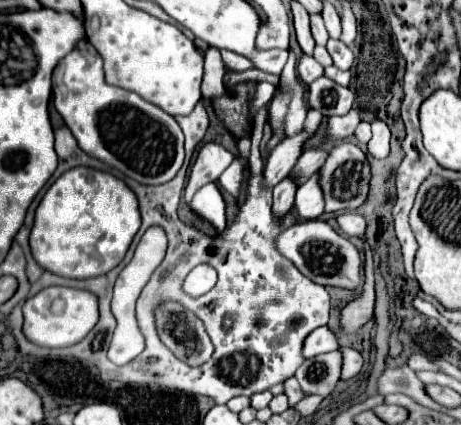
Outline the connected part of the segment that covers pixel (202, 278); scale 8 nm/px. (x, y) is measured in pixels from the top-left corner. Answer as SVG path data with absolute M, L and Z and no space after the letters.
M201 264L193 268L187 275L187 281L185 281L183 289L185 289L185 293L189 293L193 297L199 297L199 295L207 293L216 283L217 272L215 269L210 265Z

